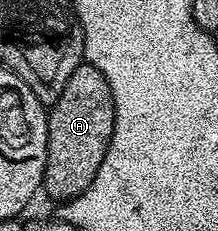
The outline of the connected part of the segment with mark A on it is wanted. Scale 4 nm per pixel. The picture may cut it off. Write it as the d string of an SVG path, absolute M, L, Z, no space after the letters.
M79 64L73 75L69 75L65 91L61 91L59 98L49 106L42 192L47 192L55 203L66 203L81 195L85 187L93 183L93 175L97 175L97 167L101 167L101 159L105 159L105 151L109 151L114 122L113 99L109 83L105 83L105 75L101 75L97 67Z

